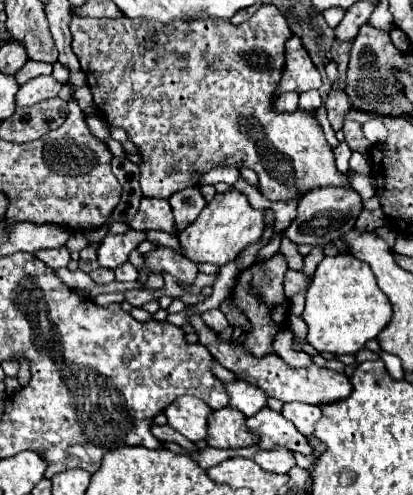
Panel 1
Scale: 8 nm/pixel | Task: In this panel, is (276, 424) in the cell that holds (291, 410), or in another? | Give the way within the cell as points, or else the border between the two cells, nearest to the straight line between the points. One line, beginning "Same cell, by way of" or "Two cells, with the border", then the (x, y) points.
Two cells, with the border (281, 413), (311, 443), (313, 447), (311, 455)

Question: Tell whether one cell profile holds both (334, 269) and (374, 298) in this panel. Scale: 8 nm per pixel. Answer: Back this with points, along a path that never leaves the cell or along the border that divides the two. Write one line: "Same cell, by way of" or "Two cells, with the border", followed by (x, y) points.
Same cell, by way of (337, 291), (343, 304), (370, 302)

